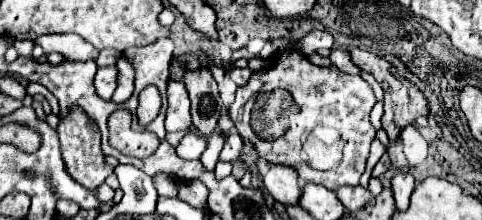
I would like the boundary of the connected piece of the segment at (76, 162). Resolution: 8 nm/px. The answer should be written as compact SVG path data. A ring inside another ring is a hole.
M73 105L73 107L69 107L69 113L59 119L57 133L59 133L61 157L63 157L67 173L77 183L81 183L85 189L95 191L113 173L113 167L105 161L105 155L101 151L101 133L99 133L99 127L95 125L93 119L89 119L89 115L81 107Z

